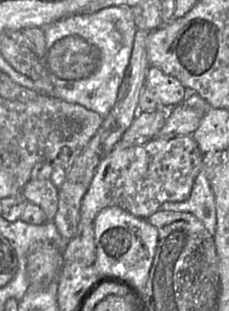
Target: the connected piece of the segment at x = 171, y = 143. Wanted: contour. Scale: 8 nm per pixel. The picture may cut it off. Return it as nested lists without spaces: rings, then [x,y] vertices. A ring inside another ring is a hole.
[[[193,135],[157,136],[140,145],[120,146],[118,143],[100,162],[90,186],[84,195],[80,216],[82,221],[94,224],[97,214],[105,207],[118,206],[134,216],[148,218],[157,212],[165,202],[181,202],[189,198],[197,175],[204,168],[204,155]]]

